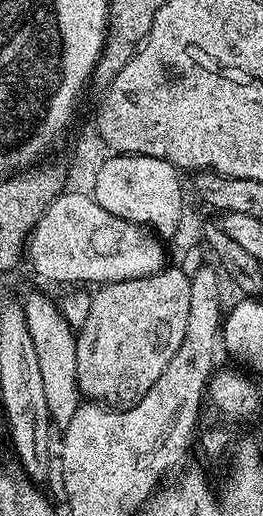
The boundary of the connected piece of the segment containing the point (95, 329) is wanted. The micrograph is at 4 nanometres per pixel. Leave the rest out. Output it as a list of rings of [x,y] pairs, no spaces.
[[[165,266],[161,271],[152,276],[133,278],[125,282],[104,284],[94,289],[93,295],[91,296],[91,305],[89,306],[89,318],[85,318],[85,322],[77,329],[75,338],[75,349],[77,350],[77,382],[79,383],[80,393],[82,393],[88,401],[110,406],[118,410],[121,408],[130,408],[131,405],[137,403],[138,400],[145,398],[145,394],[149,394],[153,382],[157,382],[157,378],[161,378],[165,366],[169,366],[169,358],[173,358],[173,354],[177,354],[177,350],[181,346],[181,338],[185,338],[185,325],[189,323],[190,285],[190,276],[185,275],[179,266],[173,266],[173,268],[171,268],[171,266]]]

